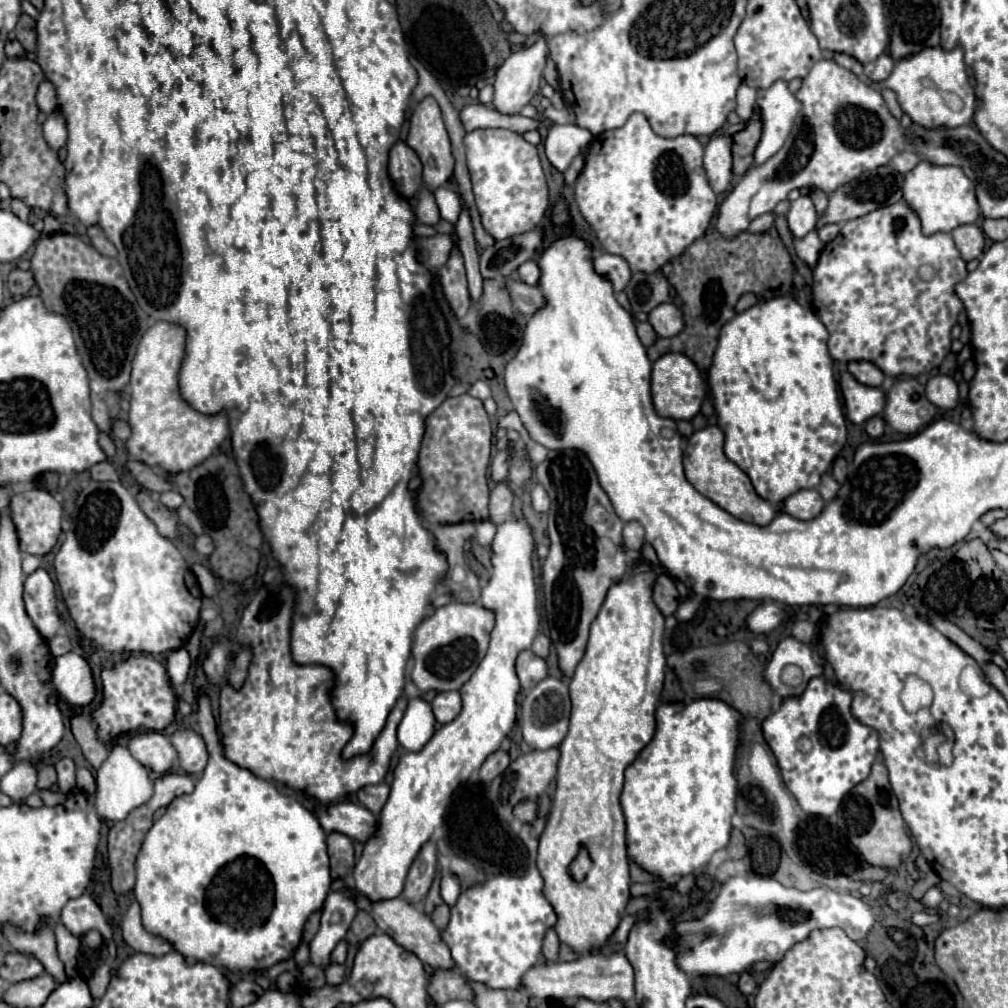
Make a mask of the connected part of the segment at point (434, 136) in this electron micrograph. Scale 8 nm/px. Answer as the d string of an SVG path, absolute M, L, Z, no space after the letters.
M424 97L412 117L410 117L410 129L408 129L408 139L406 143L418 153L420 161L422 161L422 179L424 183L430 187L430 189L436 189L436 187L442 187L446 185L450 179L452 179L452 171L454 171L454 159L452 159L452 151L450 151L450 139L448 139L448 133L446 133L446 127L444 127L444 121L442 121L442 113L440 113L440 107L438 103L434 101L434 97Z

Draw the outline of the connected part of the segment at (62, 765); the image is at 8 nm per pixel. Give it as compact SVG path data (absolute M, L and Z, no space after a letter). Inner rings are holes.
M60 759L56 763L56 771L58 771L58 787L62 793L76 787L76 767L72 759Z

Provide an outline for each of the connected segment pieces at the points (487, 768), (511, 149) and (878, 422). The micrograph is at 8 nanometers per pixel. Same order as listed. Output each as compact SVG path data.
M504 749L494 751L494 753L482 763L482 767L480 767L480 779L482 779L484 783L492 781L494 777L498 777L498 775L506 769L508 763L510 763L508 751L504 751Z
M474 129L464 137L466 161L472 179L474 201L484 229L494 239L514 237L536 229L550 205L548 183L534 145L508 129Z
M876 415L876 417L872 417L870 421L866 421L866 433L870 435L870 437L880 437L882 433L884 433L884 419L880 417L880 415Z

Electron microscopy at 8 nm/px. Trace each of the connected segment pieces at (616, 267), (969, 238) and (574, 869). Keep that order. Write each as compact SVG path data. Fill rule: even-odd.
M602 253L602 255L594 257L592 263L594 263L594 269L596 269L598 275L610 279L610 283L612 283L612 287L614 287L616 293L622 291L622 289L626 287L626 283L630 281L630 267L628 267L628 263L626 263L622 257L618 257L618 255Z
M960 225L952 231L954 243L964 261L978 259L984 251L984 233L976 225Z
M582 845L578 857L570 863L568 873L570 873L570 877L574 877L574 881L582 881L582 879L586 879L586 873L592 869L592 865L594 865L594 863L590 861L590 853L588 853L588 849Z

